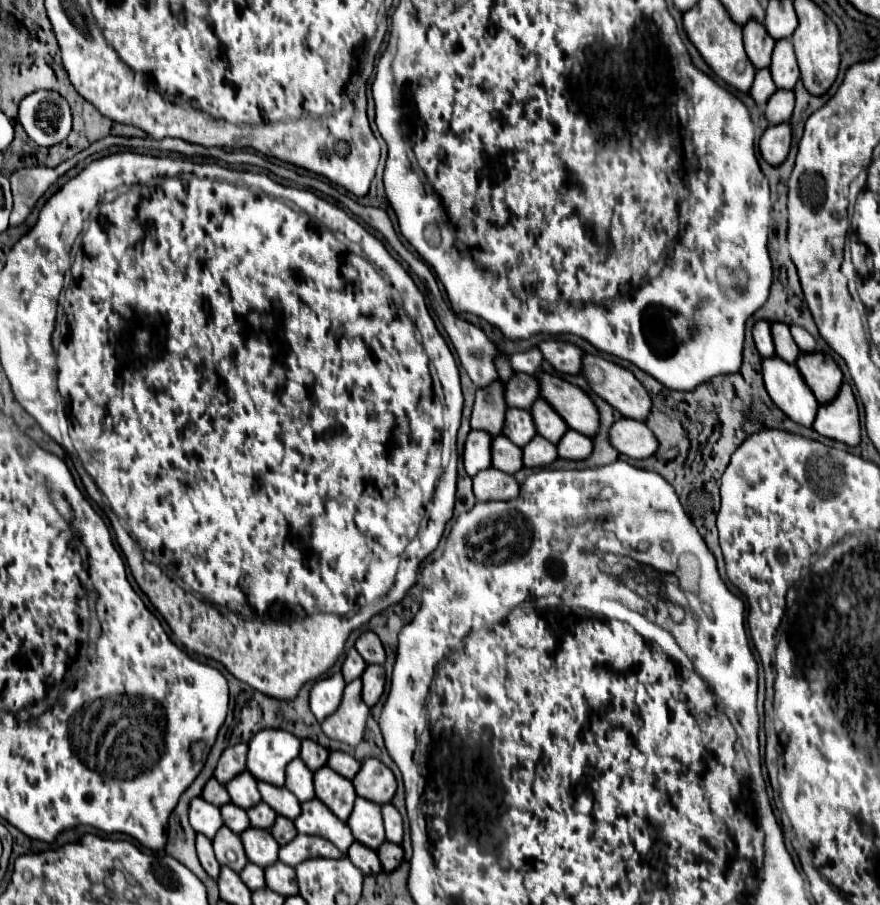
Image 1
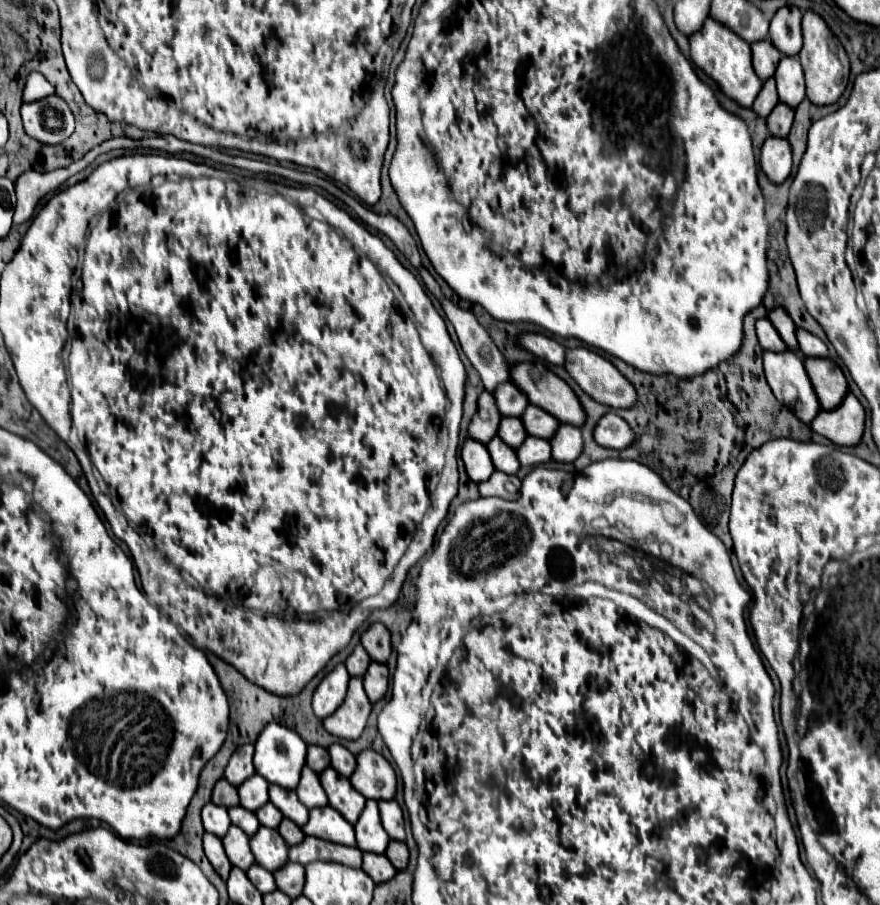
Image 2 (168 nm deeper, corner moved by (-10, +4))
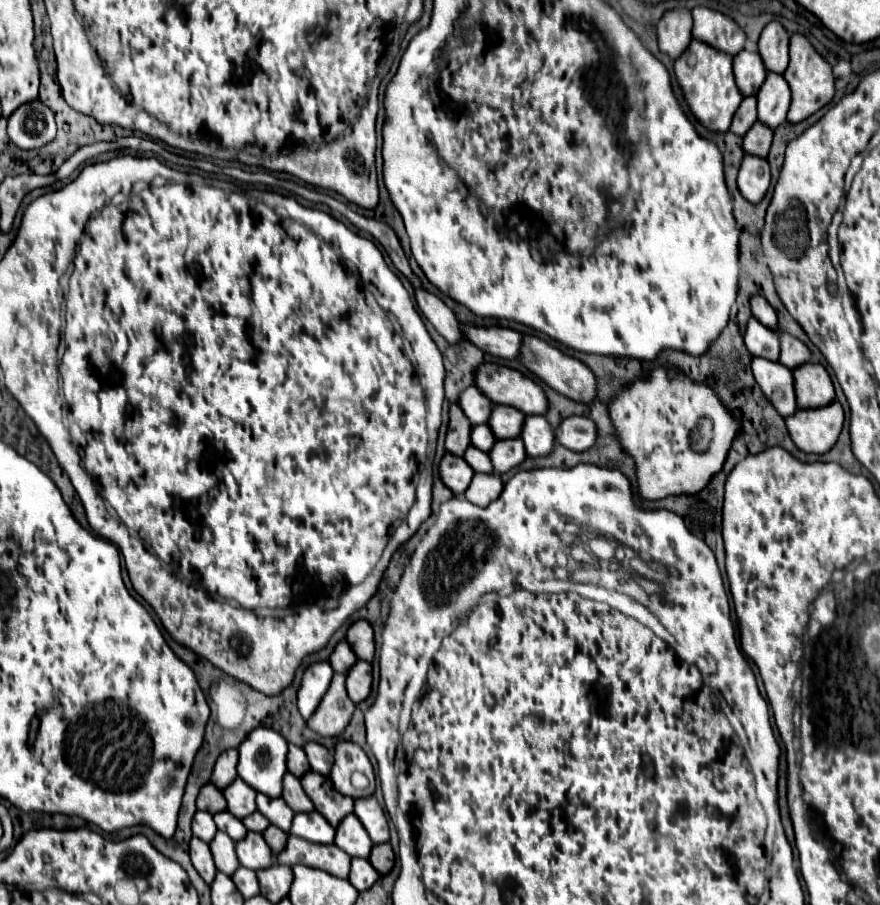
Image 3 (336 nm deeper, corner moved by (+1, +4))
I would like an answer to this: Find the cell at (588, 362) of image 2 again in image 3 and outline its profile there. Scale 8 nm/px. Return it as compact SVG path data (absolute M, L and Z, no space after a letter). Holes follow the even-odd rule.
M522 336L522 346L520 346L518 360L532 374L536 374L544 384L548 384L552 390L560 392L566 398L588 404L596 396L596 378L594 378L594 374L588 368L584 368L584 364L580 360L562 354L558 348L554 348L552 344L540 340L538 336Z

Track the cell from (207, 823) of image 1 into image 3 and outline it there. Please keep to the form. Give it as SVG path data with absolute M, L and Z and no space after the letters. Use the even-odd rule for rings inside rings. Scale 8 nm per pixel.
M196 812L194 814L194 820L192 820L192 834L194 836L198 836L204 842L210 842L216 832L218 832L218 828L212 820L212 814L208 814L208 812Z

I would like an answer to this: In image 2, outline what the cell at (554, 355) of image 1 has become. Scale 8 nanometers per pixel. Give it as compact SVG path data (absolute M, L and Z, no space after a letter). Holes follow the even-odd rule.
M523 334L521 346L533 352L537 358L547 360L549 364L557 364L557 366L565 364L565 348L553 338L547 338L543 334Z

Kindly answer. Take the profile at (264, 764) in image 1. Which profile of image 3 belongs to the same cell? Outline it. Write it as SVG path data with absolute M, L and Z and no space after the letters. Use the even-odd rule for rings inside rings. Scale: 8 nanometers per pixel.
M260 726L248 734L248 738L240 744L238 752L240 752L238 776L254 790L270 798L278 798L282 794L282 776L286 774L286 752L288 752L286 740L276 730Z

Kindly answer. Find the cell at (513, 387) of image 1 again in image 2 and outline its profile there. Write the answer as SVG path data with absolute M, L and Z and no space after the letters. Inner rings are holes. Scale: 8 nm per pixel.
M513 382L499 384L493 390L493 394L495 394L495 402L499 402L499 412L503 416L519 416L529 406L527 396Z

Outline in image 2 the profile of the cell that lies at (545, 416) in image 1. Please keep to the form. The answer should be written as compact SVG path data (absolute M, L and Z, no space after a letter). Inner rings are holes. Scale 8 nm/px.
M529 404L527 410L523 412L523 424L531 436L539 436L545 440L549 440L559 428L559 422L549 412L545 412L533 404Z

